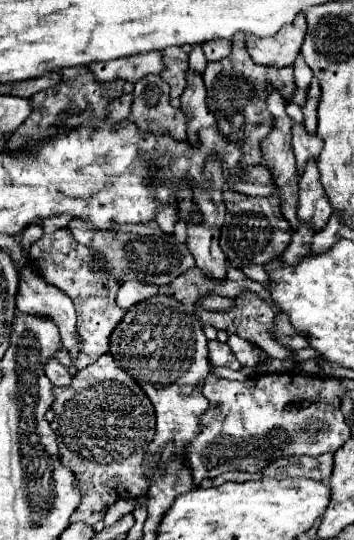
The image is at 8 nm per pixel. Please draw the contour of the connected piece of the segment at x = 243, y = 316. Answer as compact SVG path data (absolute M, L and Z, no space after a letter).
M242 292L238 294L234 300L232 300L232 308L230 310L224 310L224 312L210 312L210 310L196 310L198 318L204 322L204 324L210 324L214 326L216 330L224 330L228 334L236 334L244 340L250 340L250 342L256 342L270 358L278 358L278 360L286 360L292 350L286 350L280 342L272 340L272 320L274 320L274 310L272 306L262 300L256 292Z

